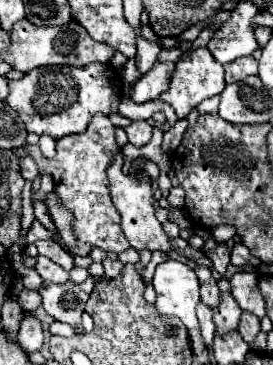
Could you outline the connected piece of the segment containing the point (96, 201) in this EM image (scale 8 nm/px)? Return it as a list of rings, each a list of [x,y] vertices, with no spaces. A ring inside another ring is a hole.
[[[96,114],[82,134],[70,134],[56,140],[56,156],[52,160],[44,158],[44,172],[54,178],[54,194],[60,204],[72,212],[72,232],[78,242],[92,244],[104,252],[124,252],[130,248],[122,226],[120,214],[110,200],[110,188],[106,178],[106,168],[110,158],[118,154],[118,144],[114,140],[114,126],[104,114]]]

